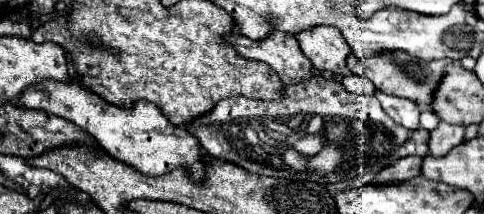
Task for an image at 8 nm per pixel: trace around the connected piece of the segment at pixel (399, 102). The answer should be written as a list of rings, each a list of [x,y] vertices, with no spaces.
[[[376,91],[376,99],[380,101],[382,109],[398,123],[404,125],[406,129],[420,129],[420,121],[418,121],[418,105],[410,103],[408,99],[394,99],[394,95],[382,95],[380,91]]]

